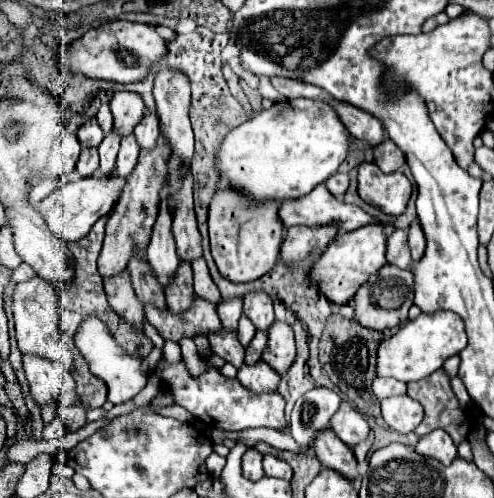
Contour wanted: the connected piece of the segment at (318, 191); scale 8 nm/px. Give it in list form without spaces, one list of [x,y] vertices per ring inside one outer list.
[[[318,184],[310,194],[284,200],[280,204],[280,220],[286,228],[290,226],[318,226],[318,224],[336,224],[340,232],[350,232],[362,228],[366,224],[378,222],[374,216],[366,214],[362,208],[354,204],[346,204],[332,196],[324,184]]]

